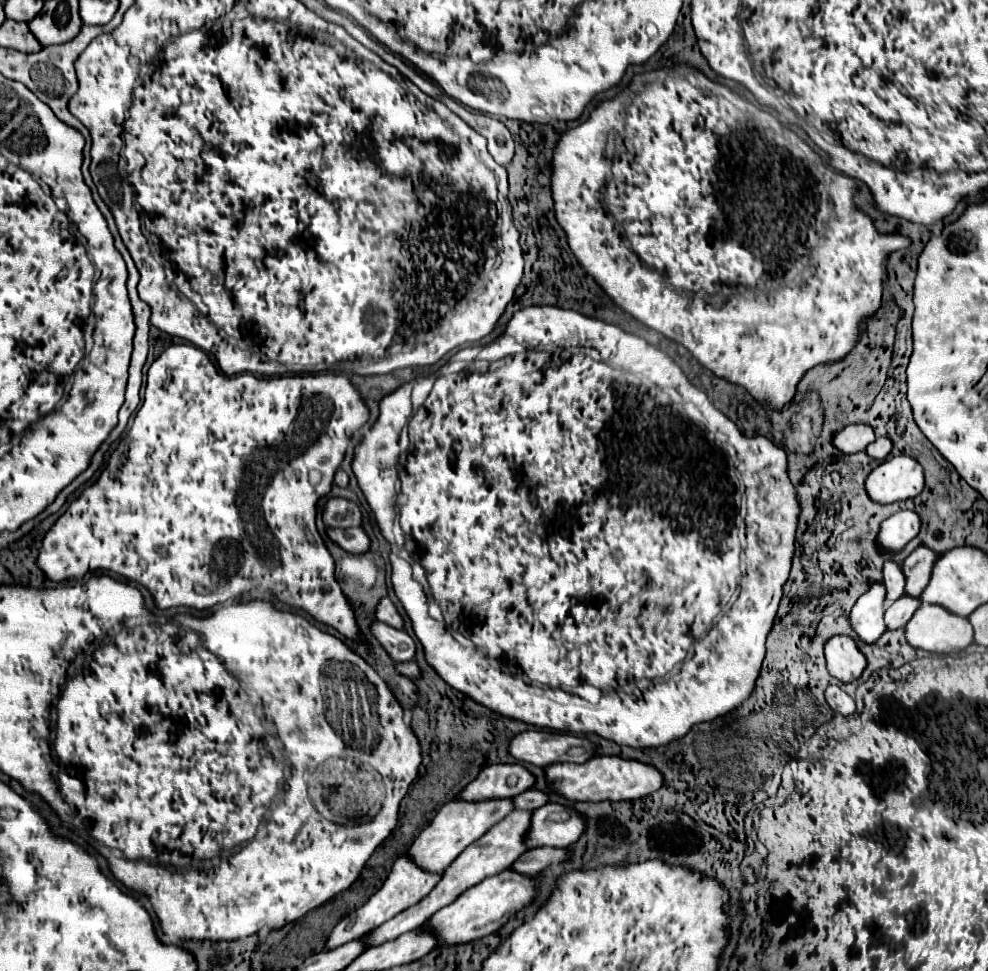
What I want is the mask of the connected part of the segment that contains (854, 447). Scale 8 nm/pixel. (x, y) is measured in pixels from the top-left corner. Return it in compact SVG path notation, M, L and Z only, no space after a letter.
M850 424L850 426L846 426L846 428L842 428L840 432L834 434L832 446L842 454L856 454L856 452L864 450L874 438L876 436L874 436L870 426Z

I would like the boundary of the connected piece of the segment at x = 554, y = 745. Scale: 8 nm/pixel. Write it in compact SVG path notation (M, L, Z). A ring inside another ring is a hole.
M526 730L510 740L508 754L520 762L542 768L552 762L582 764L594 756L594 744L574 734Z

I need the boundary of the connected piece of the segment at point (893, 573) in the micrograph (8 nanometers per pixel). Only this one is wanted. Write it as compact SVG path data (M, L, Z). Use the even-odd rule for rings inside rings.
M888 560L884 562L884 578L882 584L886 586L886 602L894 602L902 596L902 566Z

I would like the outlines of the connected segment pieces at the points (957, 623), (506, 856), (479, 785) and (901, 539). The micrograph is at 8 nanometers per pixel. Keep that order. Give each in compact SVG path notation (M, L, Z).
M920 606L904 626L904 634L912 648L936 654L958 652L972 644L966 618L950 616L938 606Z
M512 812L510 816L506 816L506 820L500 820L498 824L494 824L494 828L490 828L490 832L486 832L486 836L482 836L480 840L476 840L474 844L470 844L470 848L466 848L466 852L462 852L442 874L440 882L434 886L434 890L422 898L418 904L406 908L404 912L400 912L398 916L394 916L392 920L380 924L378 928L374 928L372 932L368 932L364 936L364 948L374 948L380 946L384 942L396 940L398 936L412 932L416 928L420 928L434 912L438 912L440 908L448 906L452 900L456 900L462 892L466 892L468 888L476 886L478 882L482 882L484 878L496 876L500 872L504 872L506 868L510 868L510 864L514 860L518 860L518 856L528 850L524 844L520 844L522 840L522 832L526 830L526 824L530 824L530 816L532 812Z
M494 764L484 768L458 796L456 800L502 800L514 798L534 784L534 776L520 764Z
M902 510L880 524L880 532L876 536L876 544L884 554L898 554L904 546L916 538L920 532L918 514L912 510Z

